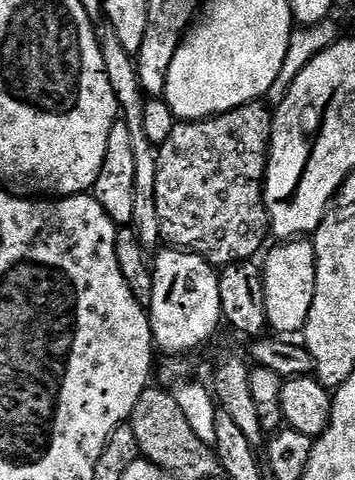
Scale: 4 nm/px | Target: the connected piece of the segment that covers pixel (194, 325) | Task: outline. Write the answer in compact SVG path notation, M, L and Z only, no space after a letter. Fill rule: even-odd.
M166 247L157 256L152 261L154 286L152 303L148 306L154 344L166 355L186 355L182 353L200 348L217 331L218 325L223 324L219 270L200 255L184 249Z

